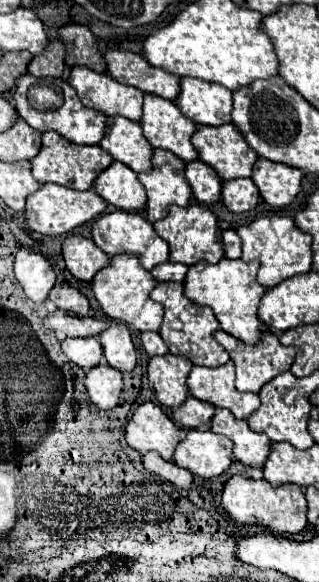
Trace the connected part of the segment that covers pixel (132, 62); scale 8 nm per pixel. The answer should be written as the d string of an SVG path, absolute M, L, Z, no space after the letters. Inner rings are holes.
M108 50L104 58L108 74L120 84L140 88L142 92L150 92L166 100L174 100L180 92L180 76L152 68L140 54L128 50Z

